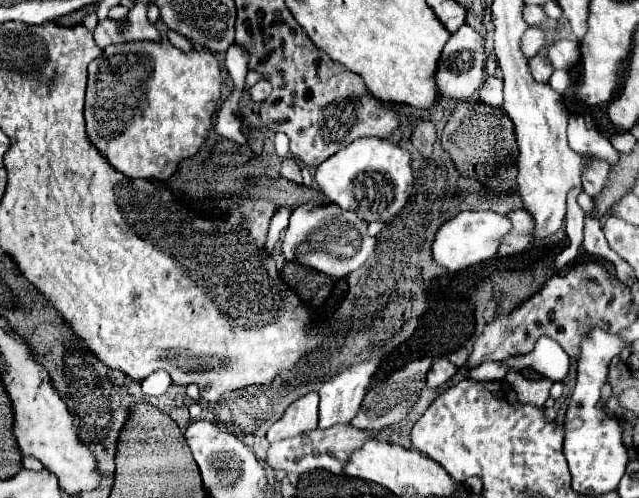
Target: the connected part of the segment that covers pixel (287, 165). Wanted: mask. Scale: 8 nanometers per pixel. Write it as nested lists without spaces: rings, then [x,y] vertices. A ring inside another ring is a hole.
[[[285,159],[283,165],[281,165],[281,177],[301,185],[301,167],[299,167],[299,163],[295,159]]]

